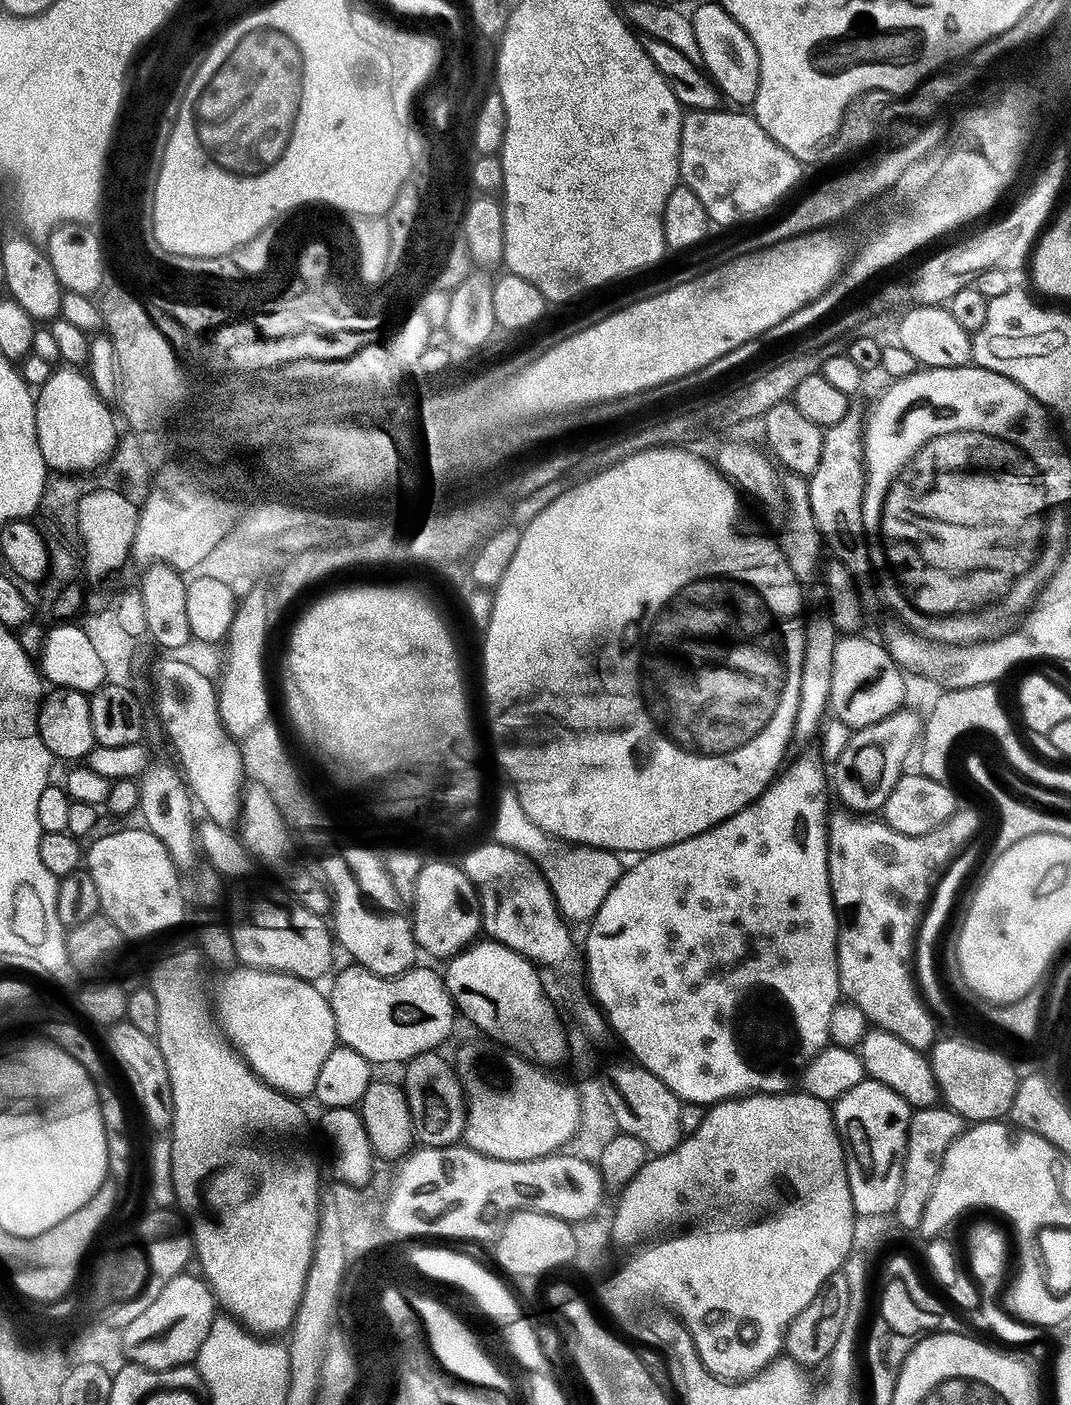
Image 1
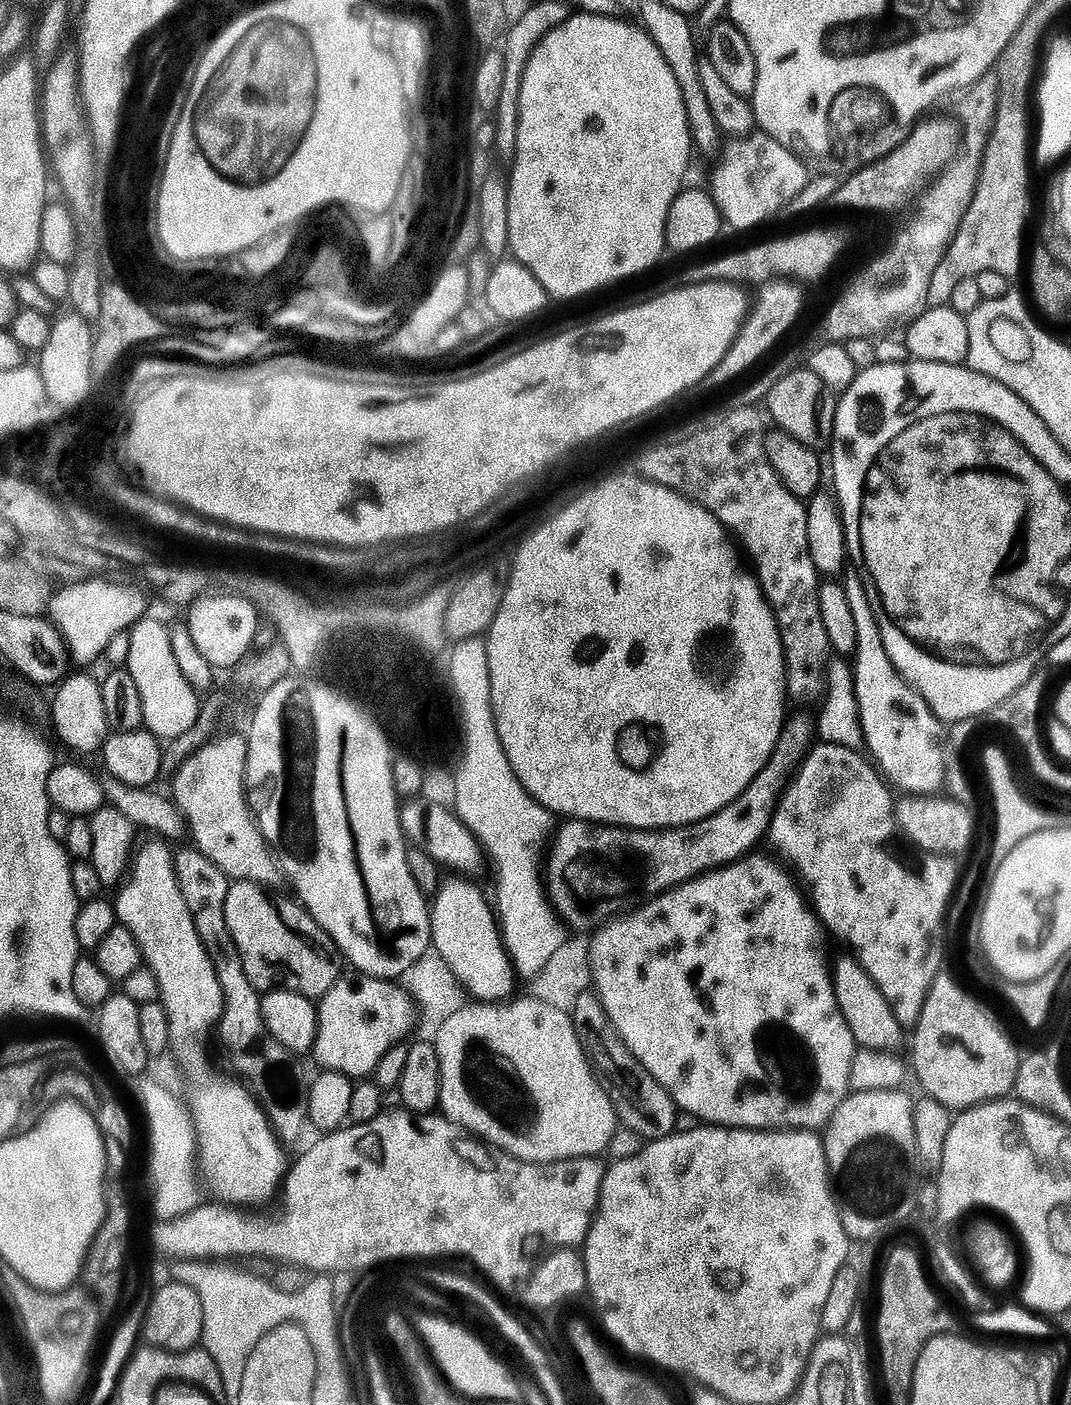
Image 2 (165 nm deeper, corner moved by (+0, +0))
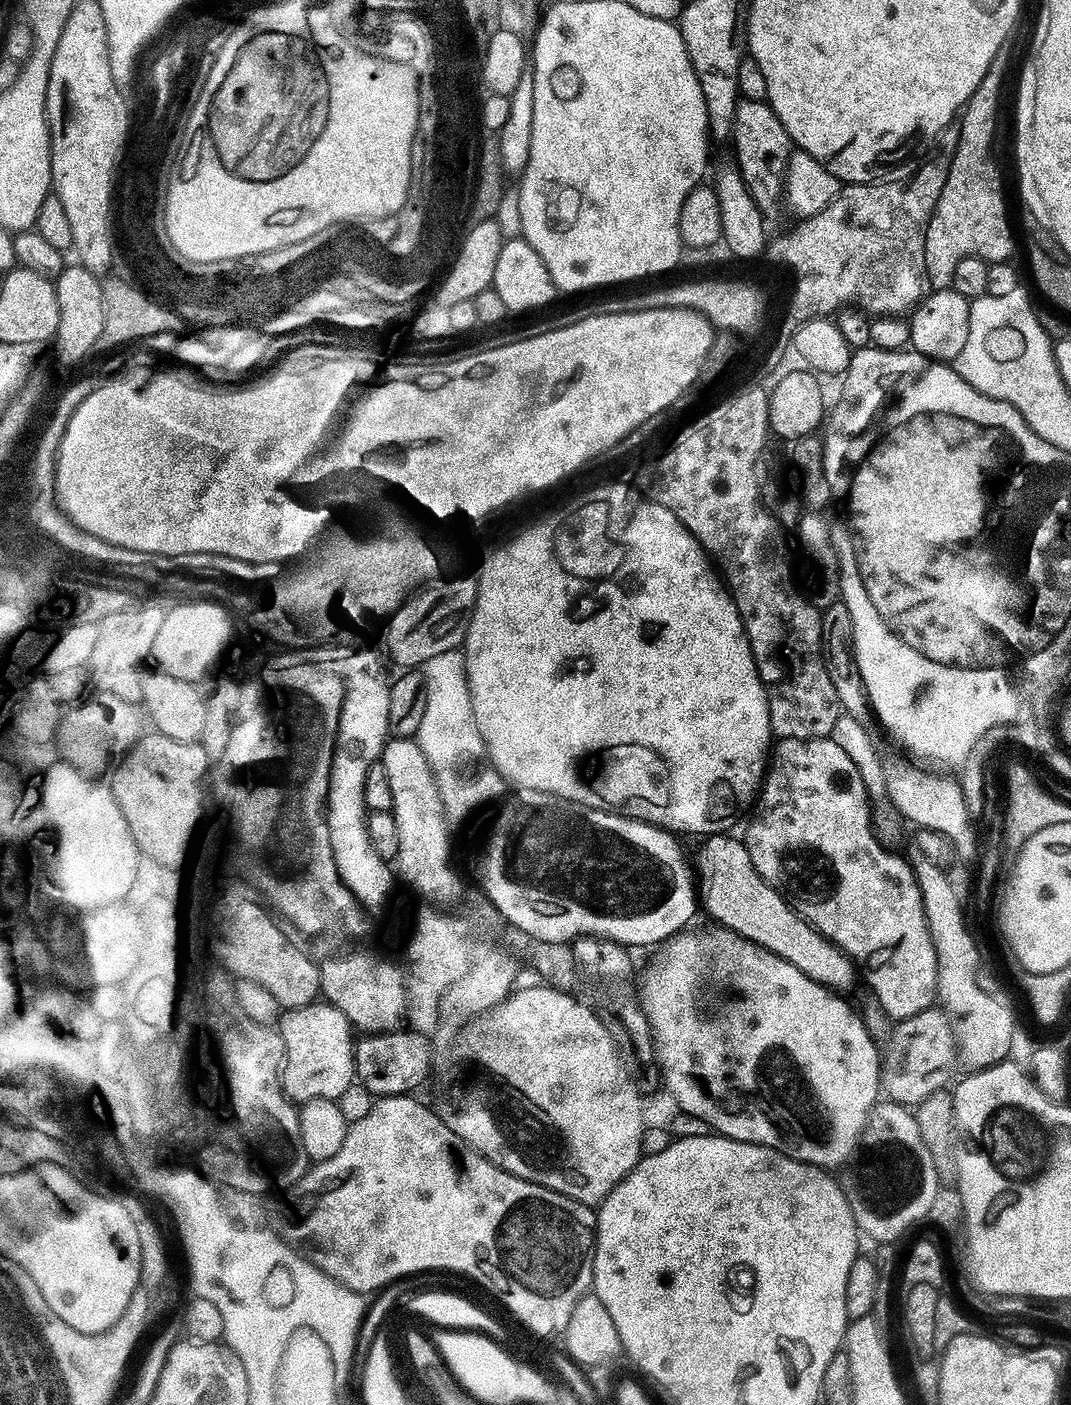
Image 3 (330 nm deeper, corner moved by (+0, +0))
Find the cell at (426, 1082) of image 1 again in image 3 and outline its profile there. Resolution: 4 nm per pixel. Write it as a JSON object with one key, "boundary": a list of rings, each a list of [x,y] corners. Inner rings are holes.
{"boundary":[[[401,1030],[399,1032],[382,1032],[379,1034],[368,1034],[363,1037],[357,1049],[358,1076],[372,1092],[377,1092],[377,1097],[406,1096],[415,1093],[415,1088],[420,1088],[428,1080],[432,1072],[432,1054],[434,1047],[431,1039],[421,1032],[413,1030]]]}

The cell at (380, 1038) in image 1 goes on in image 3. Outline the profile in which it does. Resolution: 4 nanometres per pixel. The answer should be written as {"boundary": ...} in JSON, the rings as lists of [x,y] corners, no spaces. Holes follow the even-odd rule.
{"boundary":[[[308,1002],[295,1013],[296,1021],[292,1024],[292,1036],[290,1032],[290,1055],[286,1066],[286,1072],[292,1075],[292,1084],[304,1095],[304,1098],[314,1100],[339,1101],[340,1095],[351,1086],[357,1083],[357,1041],[352,1041],[353,1021],[348,1012],[341,1009],[335,1003],[320,1004],[321,1002]]]}

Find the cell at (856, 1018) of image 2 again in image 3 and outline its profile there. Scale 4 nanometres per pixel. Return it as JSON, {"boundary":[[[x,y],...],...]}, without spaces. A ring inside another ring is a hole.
{"boundary":[[[717,834],[707,837],[701,844],[704,845],[696,852],[694,870],[698,877],[698,896],[703,911],[705,908],[719,927],[737,932],[742,938],[790,962],[790,966],[798,966],[806,978],[837,994],[858,980],[858,969],[850,957],[813,928],[789,901],[756,873],[743,839],[736,837],[735,840],[732,834]]]}

